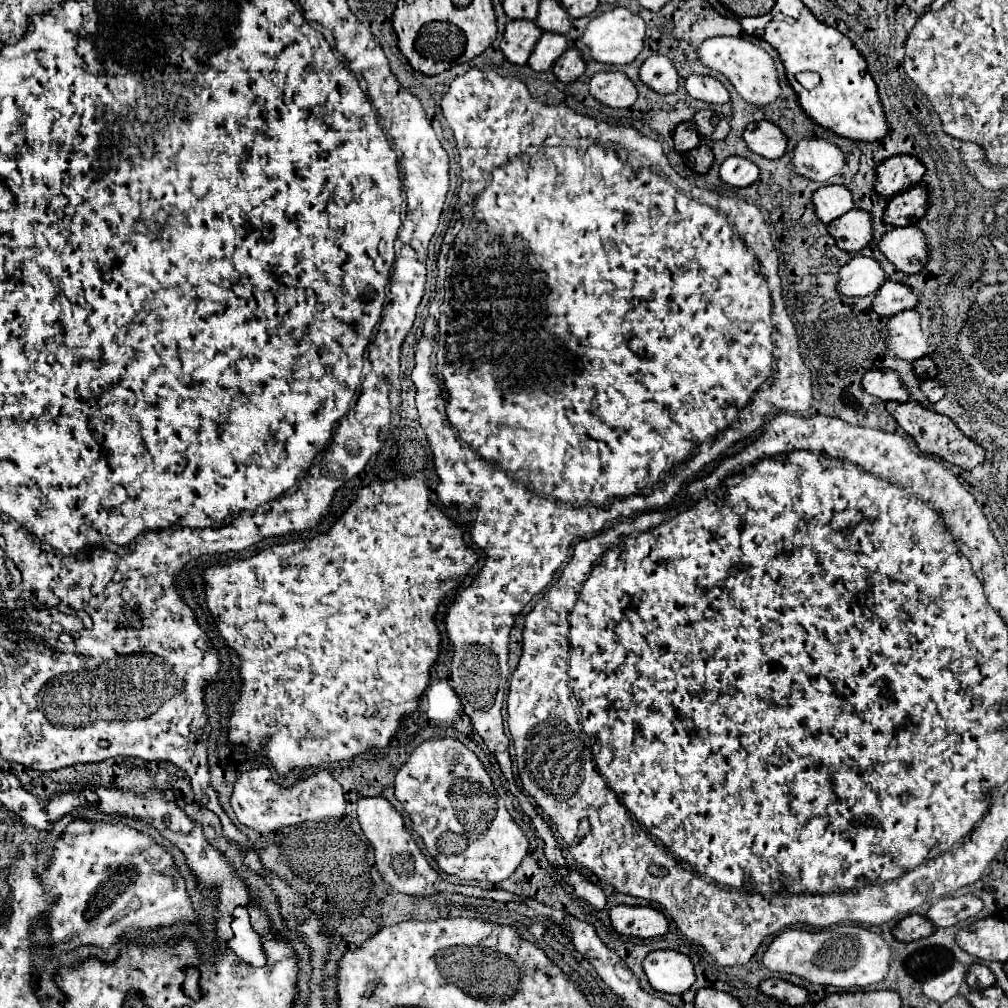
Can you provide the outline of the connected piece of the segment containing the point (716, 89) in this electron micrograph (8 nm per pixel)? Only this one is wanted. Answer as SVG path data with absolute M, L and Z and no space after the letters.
M691 74L685 80L685 88L687 92L703 102L711 102L711 104L725 104L729 102L729 90L723 86L723 82L719 82L713 76L703 76L703 74Z

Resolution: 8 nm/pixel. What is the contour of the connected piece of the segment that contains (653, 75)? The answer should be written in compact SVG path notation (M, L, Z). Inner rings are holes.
M653 54L649 56L641 70L639 70L639 76L641 80L655 92L659 94L669 94L669 92L675 92L677 90L677 82L679 82L679 76L677 76L677 70L675 70L675 64L667 58L667 56L659 56L659 54Z

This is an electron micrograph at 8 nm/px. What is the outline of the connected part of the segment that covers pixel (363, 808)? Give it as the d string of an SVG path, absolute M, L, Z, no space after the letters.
M373 796L373 798L359 798L359 822L361 828L367 836L367 840L373 844L375 850L375 860L381 876L399 892L403 894L413 894L413 896L431 896L437 892L461 892L465 886L455 886L445 882L427 862L419 846L415 844L413 836L405 828L405 820L401 812L383 796Z

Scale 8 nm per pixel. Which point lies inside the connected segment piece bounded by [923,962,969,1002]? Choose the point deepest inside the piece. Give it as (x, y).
(941, 988)

